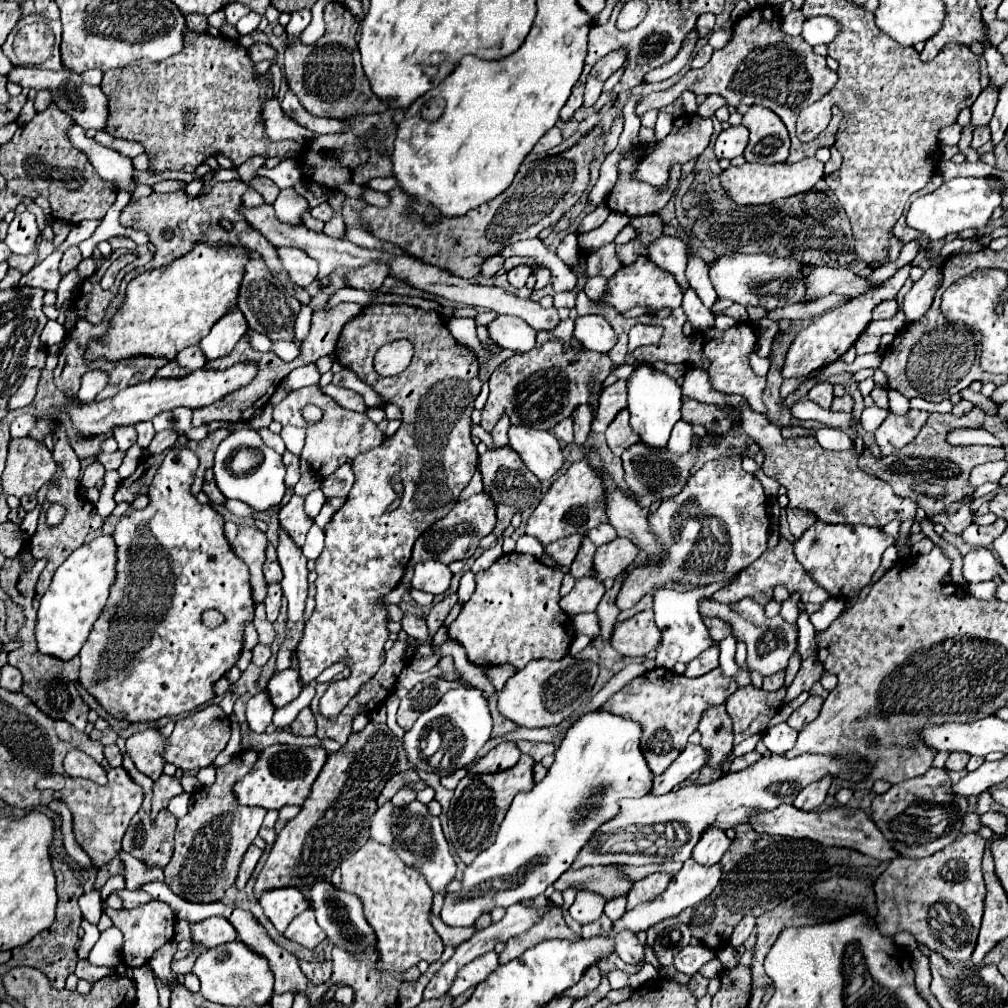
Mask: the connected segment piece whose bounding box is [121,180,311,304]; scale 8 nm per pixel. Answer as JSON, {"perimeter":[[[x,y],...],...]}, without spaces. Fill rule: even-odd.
{"perimeter":[[[233,180],[233,182],[217,182],[213,186],[213,190],[207,194],[207,196],[195,196],[195,198],[187,198],[185,192],[177,190],[177,192],[167,192],[167,194],[151,194],[147,198],[141,198],[137,202],[129,202],[127,208],[123,210],[121,214],[121,224],[123,226],[131,226],[135,230],[143,230],[147,232],[149,240],[157,246],[157,254],[148,264],[143,267],[139,267],[131,270],[122,280],[122,301],[125,298],[125,290],[131,279],[137,275],[154,269],[166,267],[185,256],[185,252],[191,252],[193,250],[193,244],[199,244],[199,242],[209,242],[209,244],[225,244],[227,246],[243,246],[247,250],[255,250],[261,254],[261,258],[265,260],[269,272],[283,284],[285,290],[289,290],[291,296],[295,296],[301,304],[309,304],[311,297],[308,292],[305,292],[301,286],[293,284],[289,278],[287,278],[287,272],[281,268],[281,262],[277,258],[277,250],[275,246],[271,246],[267,242],[265,236],[261,236],[259,232],[255,232],[247,222],[245,218],[241,216],[239,212],[239,206],[241,206],[241,194],[247,190],[247,184],[241,182],[241,180]],[[221,218],[227,218],[233,222],[233,230],[231,232],[225,232],[221,226],[219,226],[219,220]],[[171,232],[171,238],[165,240],[165,234]]]}

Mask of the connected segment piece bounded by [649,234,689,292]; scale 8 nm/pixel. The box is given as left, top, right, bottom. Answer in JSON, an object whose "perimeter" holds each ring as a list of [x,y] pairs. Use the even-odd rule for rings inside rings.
{"perimeter":[[[661,236],[649,246],[649,258],[655,262],[661,270],[669,272],[675,276],[677,284],[681,284],[681,290],[685,292],[689,288],[687,276],[685,276],[685,266],[687,266],[687,246],[671,236]]]}

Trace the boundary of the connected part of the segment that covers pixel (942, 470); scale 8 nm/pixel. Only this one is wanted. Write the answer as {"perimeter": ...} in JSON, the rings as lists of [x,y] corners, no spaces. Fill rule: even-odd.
{"perimeter":[[[973,408],[967,416],[961,416],[961,418],[955,418],[953,414],[929,414],[927,424],[921,428],[919,436],[911,444],[907,444],[905,448],[893,452],[887,458],[873,458],[873,454],[869,450],[863,450],[859,468],[865,470],[871,476],[877,476],[877,478],[889,482],[893,492],[895,492],[895,496],[911,498],[917,504],[917,508],[923,508],[927,512],[927,516],[943,514],[949,504],[973,496],[975,488],[969,486],[969,474],[971,474],[971,470],[977,464],[985,464],[985,462],[993,462],[993,460],[1003,460],[1005,458],[1005,450],[1003,448],[991,448],[991,446],[951,446],[947,442],[947,434],[951,430],[955,430],[955,428],[981,428],[983,426],[983,418],[985,418],[985,414],[979,408]],[[917,480],[943,486],[947,490],[947,496],[943,500],[933,500],[929,496],[915,494],[911,490],[911,484],[917,482]]]}

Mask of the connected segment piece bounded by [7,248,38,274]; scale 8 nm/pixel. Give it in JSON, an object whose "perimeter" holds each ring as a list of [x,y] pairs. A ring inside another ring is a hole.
{"perimeter":[[[36,248],[32,254],[27,256],[11,254],[11,256],[7,258],[7,264],[9,264],[11,268],[17,268],[21,273],[26,274],[37,263],[37,252],[38,249]]]}

